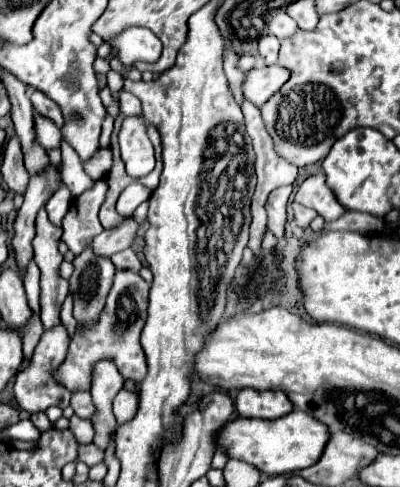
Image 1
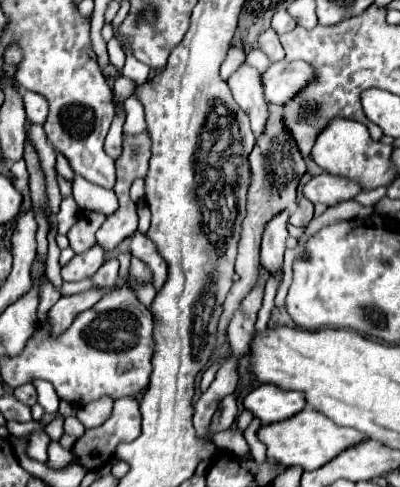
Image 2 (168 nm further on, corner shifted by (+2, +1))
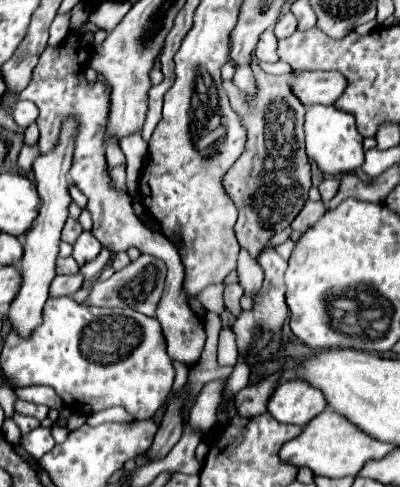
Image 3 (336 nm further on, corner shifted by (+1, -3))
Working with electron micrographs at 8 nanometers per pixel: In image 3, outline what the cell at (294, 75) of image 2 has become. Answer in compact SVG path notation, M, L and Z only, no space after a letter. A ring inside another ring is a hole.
M293 72L291 92L303 102L303 106L323 104L331 106L347 86L347 80L339 72Z

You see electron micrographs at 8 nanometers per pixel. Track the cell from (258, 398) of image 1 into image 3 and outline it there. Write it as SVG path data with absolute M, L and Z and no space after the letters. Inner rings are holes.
M291 380L279 384L267 402L267 412L285 424L299 424L305 426L311 418L327 408L323 394L303 380Z

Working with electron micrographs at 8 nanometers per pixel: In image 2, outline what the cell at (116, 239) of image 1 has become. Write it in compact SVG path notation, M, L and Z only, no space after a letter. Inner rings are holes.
M94 244L90 250L86 250L84 254L78 254L74 256L64 268L62 268L62 278L66 282L78 282L78 280L84 280L84 278L90 278L94 276L94 272L102 266L104 262L104 250Z

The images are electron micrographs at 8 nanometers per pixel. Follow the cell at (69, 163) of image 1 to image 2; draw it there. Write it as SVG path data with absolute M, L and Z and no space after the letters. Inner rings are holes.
M80 176L74 178L72 192L80 210L90 210L90 212L100 212L104 216L110 216L118 208L118 198L112 190L94 186L88 180L82 180Z

